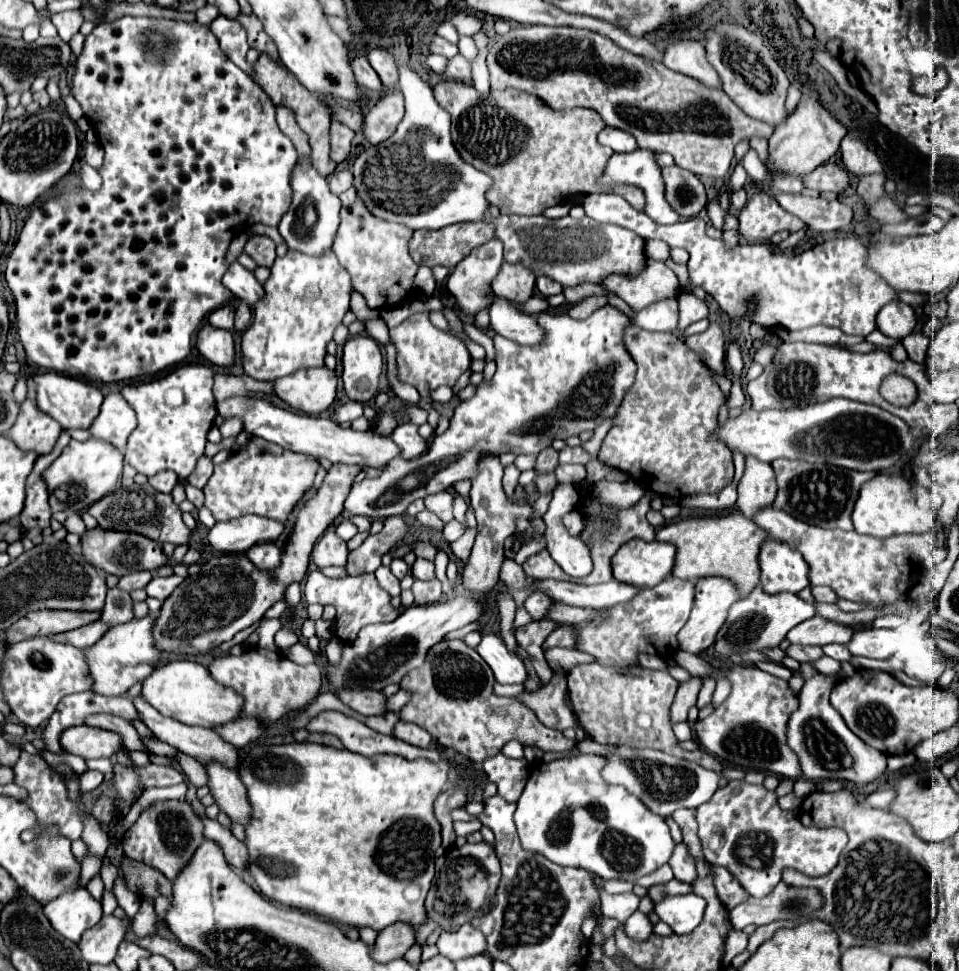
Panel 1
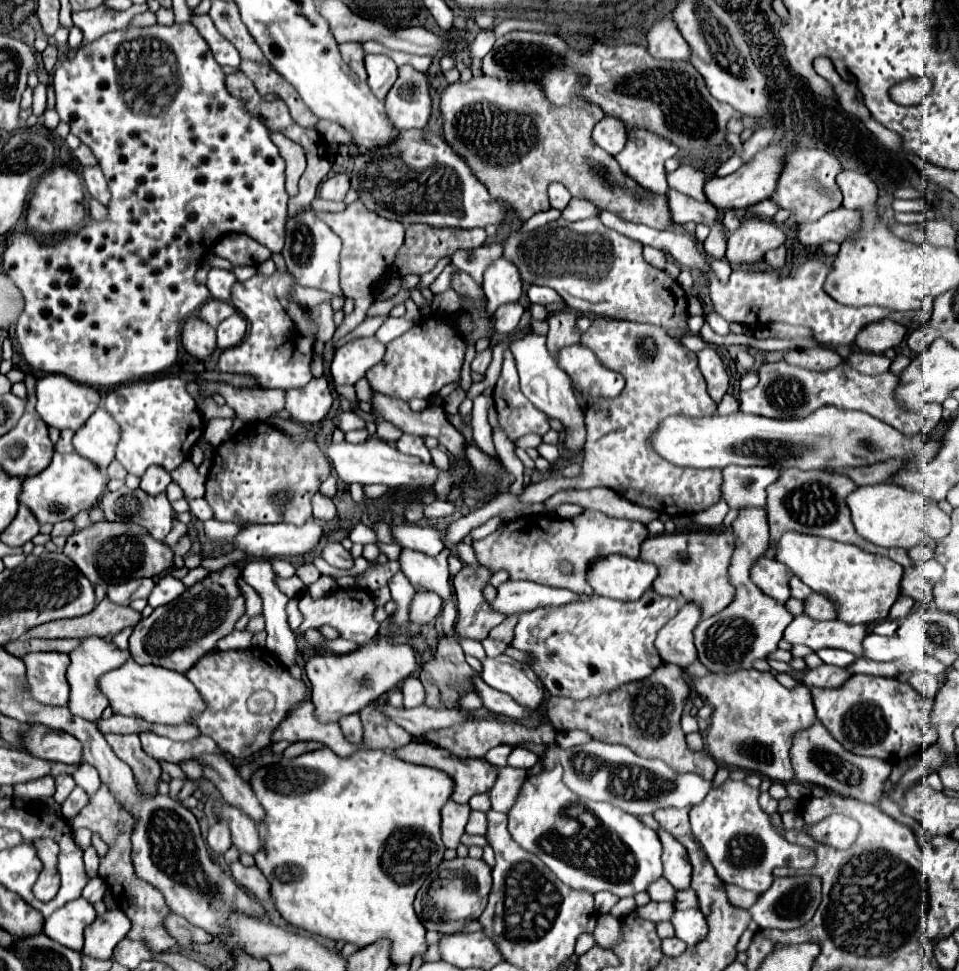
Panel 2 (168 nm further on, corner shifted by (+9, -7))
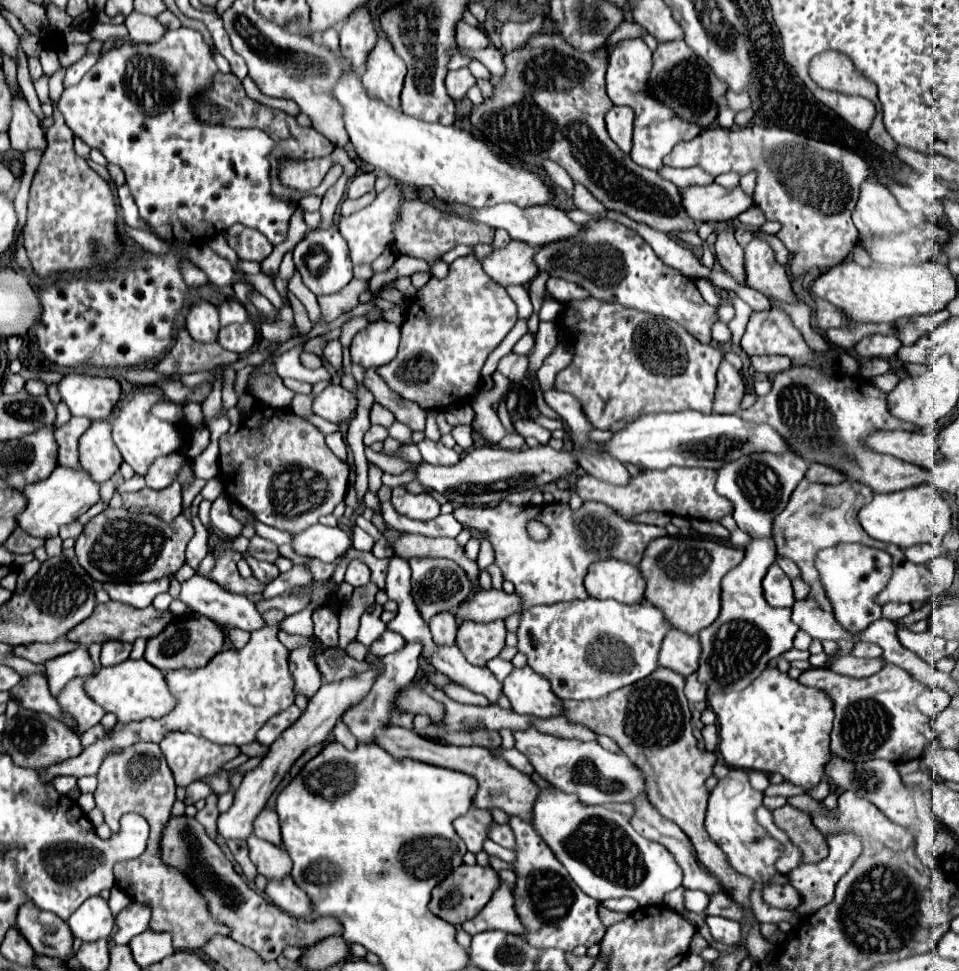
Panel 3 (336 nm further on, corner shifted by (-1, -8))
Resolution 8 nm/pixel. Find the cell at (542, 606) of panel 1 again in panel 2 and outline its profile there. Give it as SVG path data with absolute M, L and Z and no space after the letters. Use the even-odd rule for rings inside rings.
M649 589L637 601L613 601L607 597L599 597L599 599L569 603L563 607L543 607L527 613L523 611L519 613L511 645L533 655L533 661L529 665L551 695L585 699L591 695L609 693L619 685L649 677L663 663L661 655L657 655L653 641L659 629L665 627L665 623L669 623L673 615L677 615L679 607L681 607L679 599L655 595L655 591Z

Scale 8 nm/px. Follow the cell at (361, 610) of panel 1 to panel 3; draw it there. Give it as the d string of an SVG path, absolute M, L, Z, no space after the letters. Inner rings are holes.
M327 606L313 610L313 624L315 624L315 638L323 646L337 646L339 616L333 610L329 610Z

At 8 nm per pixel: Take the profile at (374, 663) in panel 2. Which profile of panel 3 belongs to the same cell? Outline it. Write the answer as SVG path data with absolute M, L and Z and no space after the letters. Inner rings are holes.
M375 662L373 664L373 670L367 670L359 676L353 676L353 678L345 678L341 682L331 682L331 684L325 684L317 690L317 694L311 698L307 710L303 712L303 716L299 716L299 722L291 724L291 728L287 728L287 732L283 732L283 736L279 736L279 740L275 740L271 746L269 746L269 752L265 754L265 758L261 760L261 764L247 772L241 786L237 788L235 792L235 800L233 800L233 806L219 816L219 834L223 838L249 838L251 832L253 832L253 820L255 816L259 816L259 812L265 808L269 796L275 792L275 788L281 784L281 780L285 778L285 774L291 770L293 762L309 748L309 746L315 746L315 744L323 744L333 726L337 724L337 720L343 716L343 712L357 704L373 686L375 678L377 678L377 668L383 668L381 662Z

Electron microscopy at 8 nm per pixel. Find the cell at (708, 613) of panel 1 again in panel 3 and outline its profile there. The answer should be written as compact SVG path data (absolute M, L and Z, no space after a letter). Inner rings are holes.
M669 630L661 642L659 666L681 672L681 676L687 678L699 666L699 650L701 648L695 636L687 636L679 630Z

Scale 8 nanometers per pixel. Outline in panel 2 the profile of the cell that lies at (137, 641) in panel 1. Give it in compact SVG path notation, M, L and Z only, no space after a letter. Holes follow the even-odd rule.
M87 637L81 641L81 645L77 649L73 649L69 653L71 663L67 669L67 681L71 687L71 697L69 697L69 709L73 715L81 717L81 719L89 719L93 723L97 723L101 719L103 709L109 705L109 699L105 699L105 695L101 695L101 689L97 689L97 683L101 679L101 675L105 675L111 669L121 667L131 655L121 651L115 643L107 643L101 637Z

